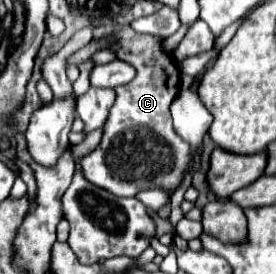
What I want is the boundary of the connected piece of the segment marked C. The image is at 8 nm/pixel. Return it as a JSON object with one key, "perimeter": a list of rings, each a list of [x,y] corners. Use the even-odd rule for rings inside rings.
{"perimeter":[[[131,28],[113,32],[117,44],[111,46],[117,58],[131,62],[137,76],[119,88],[117,98],[105,122],[101,144],[83,158],[83,176],[87,182],[101,186],[115,196],[135,196],[145,188],[177,188],[181,174],[189,162],[189,144],[177,136],[171,124],[169,106],[179,92],[179,70],[171,62],[171,56],[163,50],[163,40],[149,34],[137,34]],[[113,148],[113,164],[111,164]]]}

